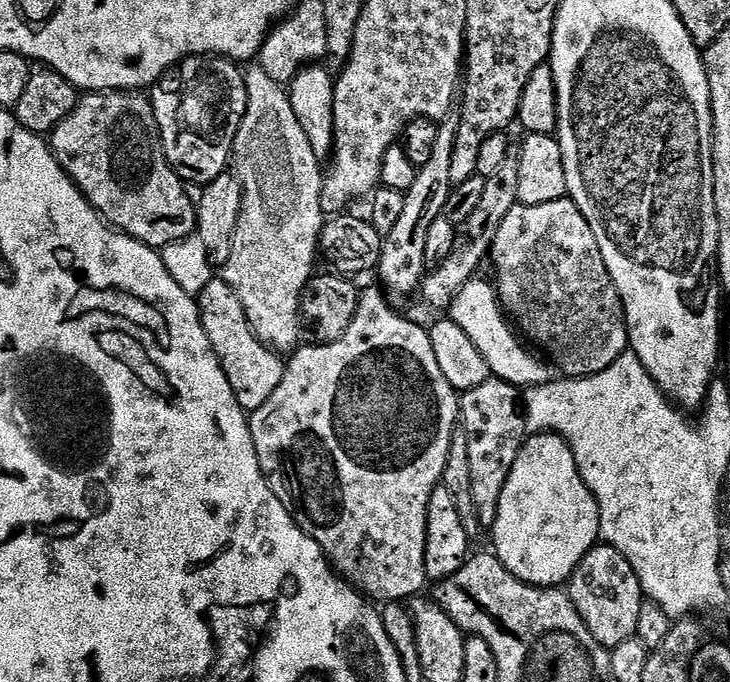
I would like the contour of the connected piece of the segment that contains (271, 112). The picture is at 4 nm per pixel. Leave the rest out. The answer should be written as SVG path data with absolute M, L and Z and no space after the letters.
M259 66L249 67L252 69L247 69L244 72L244 81L246 82L246 98L248 99L248 105L246 106L246 114L242 118L242 126L238 126L238 134L234 138L234 142L232 145L236 148L237 160L239 161L240 170L244 172L244 220L240 220L240 234L235 235L236 237L236 252L232 252L232 264L227 263L228 266L228 276L229 279L227 283L233 290L236 291L236 297L238 298L238 302L242 302L242 310L246 314L246 318L248 319L248 325L252 328L252 333L261 340L263 344L267 344L269 348L275 350L280 354L288 354L293 351L301 343L302 333L300 331L300 302L304 295L305 288L308 287L309 280L312 279L314 275L314 269L312 267L316 264L316 256L318 260L318 253L320 252L320 235L322 234L322 230L324 229L326 223L326 217L324 211L322 210L322 190L324 189L324 177L325 173L322 171L322 162L319 158L314 154L314 149L310 146L310 138L306 138L306 130L302 130L301 124L298 122L298 117L294 115L294 106L290 106L290 102L288 101L288 94L285 88L285 85L279 84L278 82L274 82L274 78L268 77L266 75L266 70L262 70Z

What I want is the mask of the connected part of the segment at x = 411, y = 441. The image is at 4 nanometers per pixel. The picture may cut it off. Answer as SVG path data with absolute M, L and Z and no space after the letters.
M379 287L376 288L368 288L365 292L363 289L359 293L360 305L356 308L356 317L350 322L342 338L329 344L300 346L291 353L292 361L287 361L282 382L278 382L278 390L274 390L274 394L266 398L263 406L258 406L258 410L251 413L250 423L254 450L258 454L260 468L267 476L269 486L288 507L288 513L296 519L296 525L306 534L310 534L310 538L317 540L333 569L353 588L373 601L404 602L425 591L424 584L428 580L424 569L426 510L430 506L430 494L434 494L434 490L441 487L444 478L446 454L450 454L450 442L458 430L461 397L450 386L450 382L446 382L446 377L438 367L438 358L434 358L434 346L430 346L428 328L399 316L388 305L389 297Z

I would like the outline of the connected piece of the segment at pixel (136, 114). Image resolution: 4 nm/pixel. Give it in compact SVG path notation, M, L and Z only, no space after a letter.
M113 90L81 95L72 113L62 118L51 132L50 147L62 170L78 185L93 210L117 232L125 232L146 246L163 250L197 231L197 205L188 197L185 181L166 158L152 101L143 91Z

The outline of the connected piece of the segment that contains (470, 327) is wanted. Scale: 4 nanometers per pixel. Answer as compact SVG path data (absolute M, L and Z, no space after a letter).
M477 278L466 282L466 286L462 286L462 290L454 298L450 309L450 319L458 326L462 326L470 342L474 342L478 350L482 350L482 358L486 358L495 379L504 380L507 384L513 384L515 388L521 390L546 384L553 379L553 369L543 359L540 361L538 357L531 356L520 345L521 337L506 319L506 313L500 307L496 294L496 285L491 279Z

